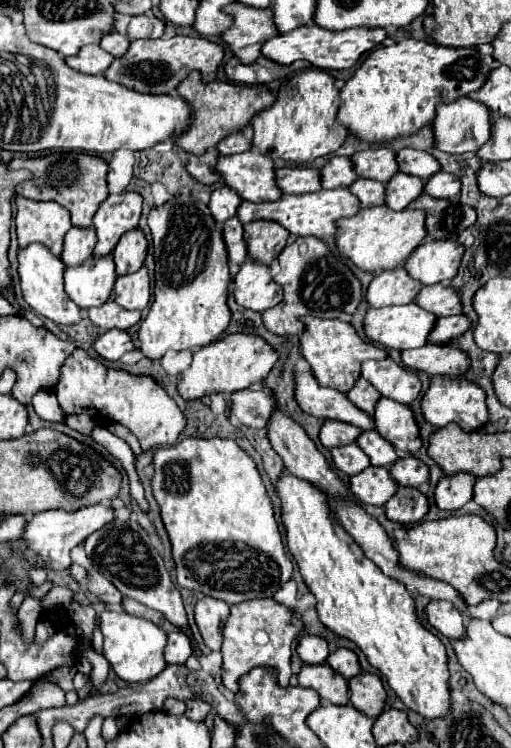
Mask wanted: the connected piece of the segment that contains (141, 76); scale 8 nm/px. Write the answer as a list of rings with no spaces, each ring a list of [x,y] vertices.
[[[158,38],[158,40],[132,40],[128,52],[112,62],[112,66],[104,72],[104,76],[112,82],[128,86],[130,90],[142,94],[174,94],[176,86],[192,72],[198,70],[202,74],[202,82],[212,82],[216,78],[216,70],[224,58],[222,46],[206,40],[206,38]]]

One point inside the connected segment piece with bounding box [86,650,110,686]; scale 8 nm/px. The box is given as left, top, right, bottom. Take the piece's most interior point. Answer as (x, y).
(100, 671)

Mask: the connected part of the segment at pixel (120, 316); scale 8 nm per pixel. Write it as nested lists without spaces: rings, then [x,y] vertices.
[[[108,300],[104,302],[100,308],[90,308],[88,310],[92,324],[96,324],[102,332],[104,330],[112,330],[112,328],[120,328],[120,330],[128,330],[130,326],[134,326],[140,320],[140,312],[136,310],[126,310],[122,306],[118,306],[116,302]]]

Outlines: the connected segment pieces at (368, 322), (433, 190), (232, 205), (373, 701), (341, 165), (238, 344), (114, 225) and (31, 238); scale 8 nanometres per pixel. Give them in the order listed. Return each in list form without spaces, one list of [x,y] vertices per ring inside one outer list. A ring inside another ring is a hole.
[[[416,304],[370,308],[364,318],[364,332],[374,344],[408,350],[426,344],[432,322],[436,322],[436,316]]]
[[[436,172],[424,186],[424,194],[432,198],[454,200],[458,192],[460,192],[460,180],[454,174],[446,174],[446,172]]]
[[[222,186],[222,188],[216,188],[212,194],[210,194],[210,200],[208,200],[208,208],[212,212],[212,218],[216,220],[216,224],[224,224],[228,218],[236,216],[236,210],[240,206],[240,196],[228,188],[228,186]]]
[[[358,674],[348,680],[350,688],[350,702],[354,708],[360,712],[372,712],[368,718],[376,718],[378,712],[382,712],[384,702],[386,702],[386,690],[382,680],[376,674]]]
[[[334,156],[320,168],[320,182],[322,182],[322,188],[326,190],[348,188],[354,180],[356,180],[356,172],[350,158]]]
[[[230,334],[222,340],[216,340],[192,354],[192,364],[180,374],[178,392],[184,400],[204,398],[210,392],[238,392],[246,386],[268,376],[270,368],[278,360],[278,354],[270,344],[252,334]]]
[[[138,192],[108,196],[94,216],[94,230],[98,236],[94,256],[108,256],[118,244],[120,236],[138,226],[140,212],[142,196]]]
[[[16,196],[16,234],[20,248],[42,242],[60,256],[62,238],[72,228],[70,212],[56,202],[38,202]]]

